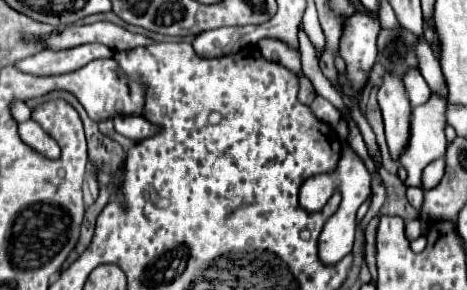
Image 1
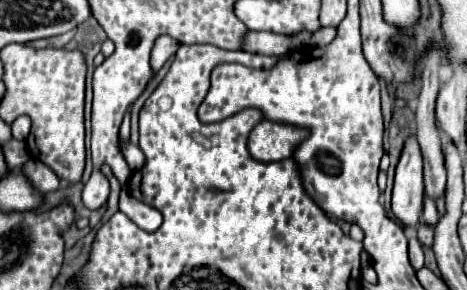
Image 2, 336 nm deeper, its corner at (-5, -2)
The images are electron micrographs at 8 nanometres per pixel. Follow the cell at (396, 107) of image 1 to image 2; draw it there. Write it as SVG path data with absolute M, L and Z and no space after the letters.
M416 136L404 144L396 180L392 190L392 214L402 228L416 228L424 206L424 184L422 184L422 154Z

